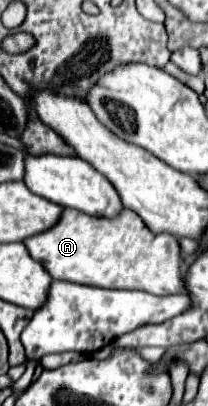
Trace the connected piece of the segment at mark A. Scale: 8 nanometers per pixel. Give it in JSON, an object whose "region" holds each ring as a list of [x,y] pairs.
{"region":[[[67,208],[49,232],[27,238],[25,246],[29,248],[29,254],[45,266],[53,280],[97,288],[143,290],[149,294],[185,292],[179,240],[169,234],[153,234],[133,210],[123,210],[117,218],[97,218]]]}

